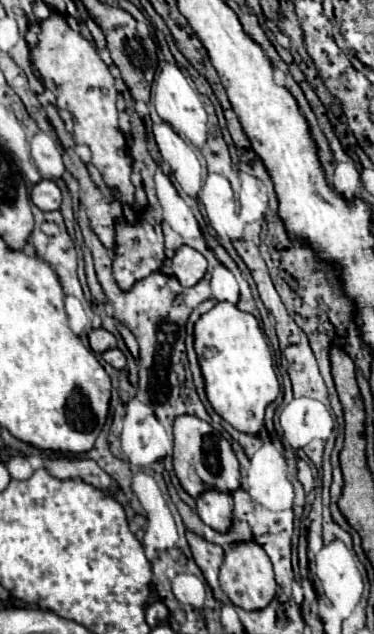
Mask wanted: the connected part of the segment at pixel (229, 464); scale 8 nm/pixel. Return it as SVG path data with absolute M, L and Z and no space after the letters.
M181 415L173 423L175 451L173 467L175 473L191 497L201 495L205 489L215 491L235 491L239 487L239 461L229 445L229 441L215 431L209 423L193 415Z

